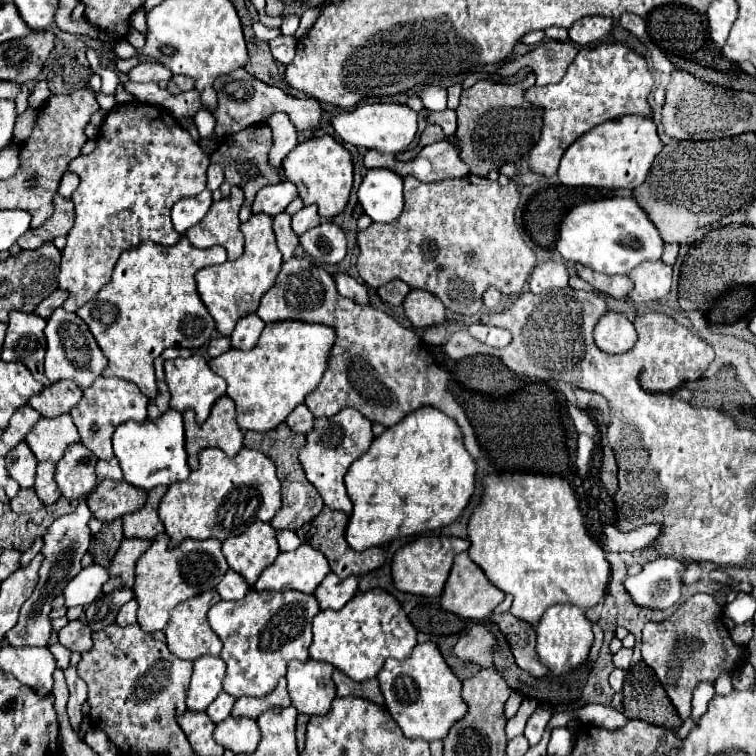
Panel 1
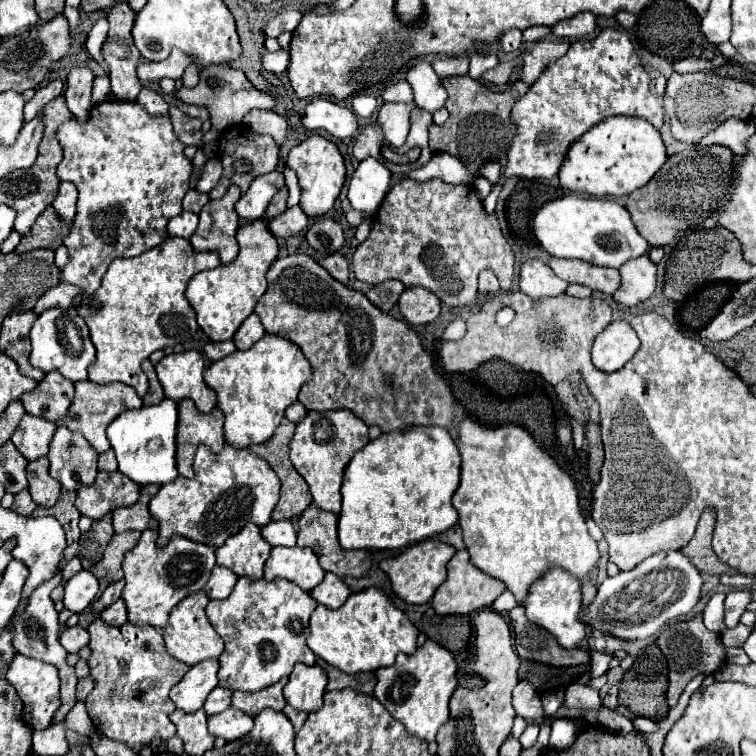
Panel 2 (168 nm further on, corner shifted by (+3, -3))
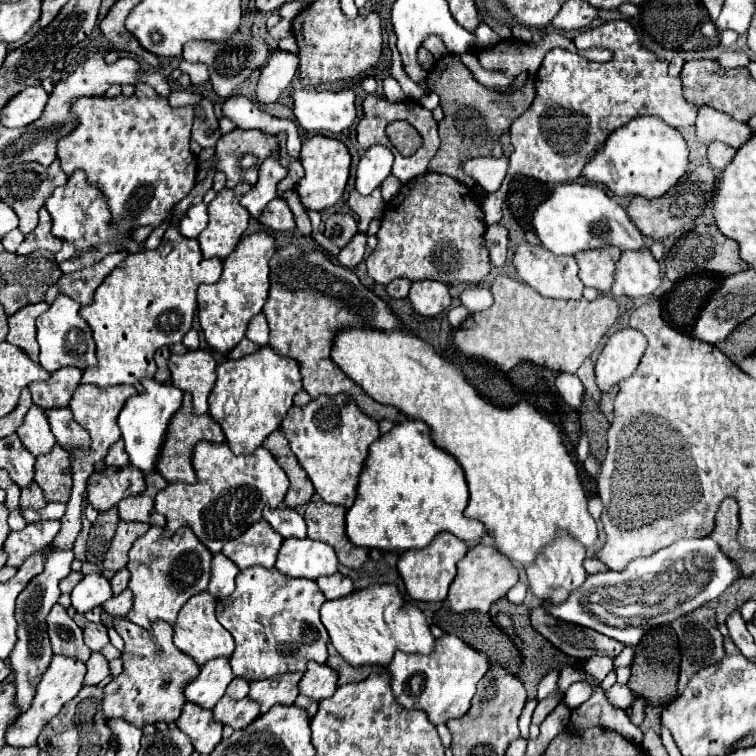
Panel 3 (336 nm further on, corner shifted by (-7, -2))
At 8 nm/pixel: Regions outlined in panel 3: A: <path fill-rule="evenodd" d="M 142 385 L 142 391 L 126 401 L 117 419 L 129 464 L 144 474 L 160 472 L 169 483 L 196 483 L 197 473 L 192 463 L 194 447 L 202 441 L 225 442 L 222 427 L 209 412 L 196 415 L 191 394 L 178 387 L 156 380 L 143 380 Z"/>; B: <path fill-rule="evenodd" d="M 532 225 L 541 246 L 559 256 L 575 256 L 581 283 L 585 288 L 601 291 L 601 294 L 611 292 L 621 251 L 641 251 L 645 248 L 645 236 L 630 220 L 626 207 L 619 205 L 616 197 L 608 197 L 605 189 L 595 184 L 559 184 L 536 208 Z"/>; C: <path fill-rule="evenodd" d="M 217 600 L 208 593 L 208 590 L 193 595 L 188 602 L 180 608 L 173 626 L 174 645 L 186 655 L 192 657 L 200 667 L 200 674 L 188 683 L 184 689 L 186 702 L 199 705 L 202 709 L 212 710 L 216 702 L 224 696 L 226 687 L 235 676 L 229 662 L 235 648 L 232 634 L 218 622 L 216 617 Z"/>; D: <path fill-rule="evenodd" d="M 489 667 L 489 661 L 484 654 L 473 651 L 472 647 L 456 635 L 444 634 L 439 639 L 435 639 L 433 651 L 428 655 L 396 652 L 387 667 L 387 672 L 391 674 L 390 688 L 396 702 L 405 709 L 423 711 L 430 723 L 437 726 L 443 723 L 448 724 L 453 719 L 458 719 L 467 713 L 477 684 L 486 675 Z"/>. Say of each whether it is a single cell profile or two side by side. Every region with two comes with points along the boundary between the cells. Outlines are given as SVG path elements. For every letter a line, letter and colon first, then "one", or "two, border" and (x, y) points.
A: two, border (184, 392), (181, 405), (167, 427), (166, 440), (158, 457), (157, 467), (159, 471)
B: two, border (620, 252), (615, 246), (610, 245), (580, 250), (575, 256)
C: two, border (228, 658), (216, 656), (206, 661), (200, 667)
D: one

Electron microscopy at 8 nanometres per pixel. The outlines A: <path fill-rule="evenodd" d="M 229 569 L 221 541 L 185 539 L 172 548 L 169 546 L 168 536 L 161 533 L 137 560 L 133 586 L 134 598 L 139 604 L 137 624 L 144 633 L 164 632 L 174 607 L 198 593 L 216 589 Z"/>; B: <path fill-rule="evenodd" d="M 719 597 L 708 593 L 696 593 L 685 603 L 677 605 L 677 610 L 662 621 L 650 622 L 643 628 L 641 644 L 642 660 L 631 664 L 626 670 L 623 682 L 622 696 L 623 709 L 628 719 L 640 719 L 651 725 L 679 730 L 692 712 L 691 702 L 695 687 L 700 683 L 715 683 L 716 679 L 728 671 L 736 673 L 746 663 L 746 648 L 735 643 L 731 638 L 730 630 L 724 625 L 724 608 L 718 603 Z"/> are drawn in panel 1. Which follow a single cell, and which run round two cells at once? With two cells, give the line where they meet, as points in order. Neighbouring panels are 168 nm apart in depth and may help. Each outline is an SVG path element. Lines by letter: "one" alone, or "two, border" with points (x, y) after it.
A: one
B: two, border (642, 659), (654, 672), (672, 702), (676, 713), (683, 721)

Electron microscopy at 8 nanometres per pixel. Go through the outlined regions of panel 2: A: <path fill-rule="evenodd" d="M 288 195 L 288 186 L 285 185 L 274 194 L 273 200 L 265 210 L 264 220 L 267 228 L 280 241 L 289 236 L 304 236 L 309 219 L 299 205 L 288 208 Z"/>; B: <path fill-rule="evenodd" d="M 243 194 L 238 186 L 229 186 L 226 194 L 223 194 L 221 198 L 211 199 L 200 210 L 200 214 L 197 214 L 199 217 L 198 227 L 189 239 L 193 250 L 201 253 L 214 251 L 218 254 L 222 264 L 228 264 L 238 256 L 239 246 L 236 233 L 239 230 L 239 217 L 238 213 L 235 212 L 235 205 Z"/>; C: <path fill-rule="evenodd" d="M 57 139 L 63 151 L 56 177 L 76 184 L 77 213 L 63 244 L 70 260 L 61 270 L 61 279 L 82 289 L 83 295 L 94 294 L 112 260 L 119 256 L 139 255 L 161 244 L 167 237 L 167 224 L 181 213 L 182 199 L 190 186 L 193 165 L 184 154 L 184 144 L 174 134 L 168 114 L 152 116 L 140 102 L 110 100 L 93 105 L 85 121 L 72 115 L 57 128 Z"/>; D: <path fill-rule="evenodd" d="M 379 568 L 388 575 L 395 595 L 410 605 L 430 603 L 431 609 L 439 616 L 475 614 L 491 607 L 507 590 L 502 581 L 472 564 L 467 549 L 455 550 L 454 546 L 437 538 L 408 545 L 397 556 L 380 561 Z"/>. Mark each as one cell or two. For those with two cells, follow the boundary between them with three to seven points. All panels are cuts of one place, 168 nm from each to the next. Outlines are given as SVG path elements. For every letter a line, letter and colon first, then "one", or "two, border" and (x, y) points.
A: two, border (288, 208), (272, 218), (264, 219)
B: one
C: one
D: two, border (457, 550), (447, 561), (445, 580), (435, 590), (430, 603)

